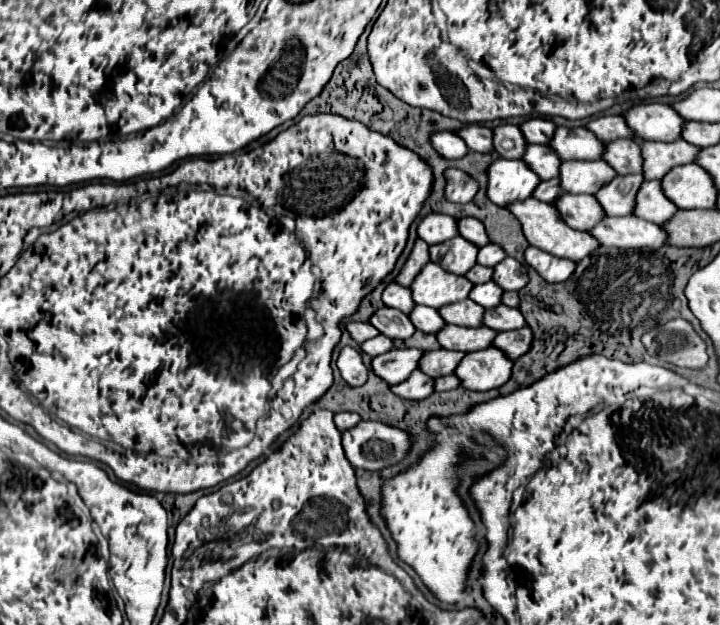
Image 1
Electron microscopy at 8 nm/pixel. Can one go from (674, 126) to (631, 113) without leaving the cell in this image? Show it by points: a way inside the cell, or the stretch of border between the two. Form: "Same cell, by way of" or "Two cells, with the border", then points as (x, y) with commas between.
Same cell, by way of (648, 127)

